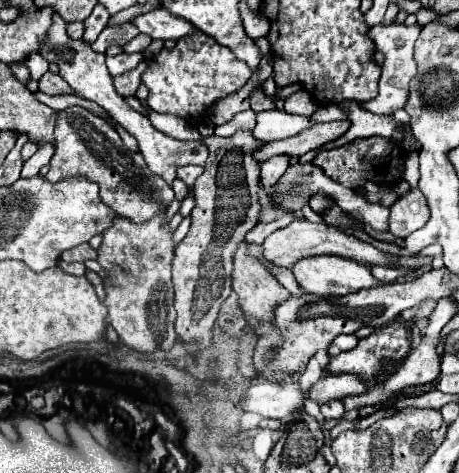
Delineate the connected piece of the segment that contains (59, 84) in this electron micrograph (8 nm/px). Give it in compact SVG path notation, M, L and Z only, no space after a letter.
M46 71L40 81L38 81L38 89L42 93L48 93L48 95L62 95L62 93L72 93L70 91L70 85L60 77L60 75L54 75L50 71Z

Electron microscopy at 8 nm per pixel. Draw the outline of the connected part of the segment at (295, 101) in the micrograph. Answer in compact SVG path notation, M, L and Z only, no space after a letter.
M306 91L292 93L292 95L284 101L284 111L286 111L286 113L296 113L296 115L306 115L306 117L310 117L316 109L318 109L316 99L314 99L310 93L306 93Z

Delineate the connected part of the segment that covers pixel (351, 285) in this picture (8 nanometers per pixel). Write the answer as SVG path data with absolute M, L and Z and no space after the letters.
M332 255L300 259L292 267L292 273L306 293L324 295L324 297L348 295L352 291L376 287L382 283L372 275L370 267Z

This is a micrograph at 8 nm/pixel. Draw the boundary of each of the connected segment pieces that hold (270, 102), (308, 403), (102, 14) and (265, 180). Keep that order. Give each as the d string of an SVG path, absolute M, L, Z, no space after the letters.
M258 85L252 95L250 95L250 107L252 111L266 111L266 109L276 109L276 103L274 103L274 97L268 97L262 89L262 85Z
M306 399L306 401L304 402L304 410L309 415L316 418L319 423L320 429L322 431L325 431L325 430L323 430L323 425L324 425L325 419L324 419L323 415L321 414L320 407L316 403L314 403L314 401L312 401L310 399Z
M98 3L96 7L94 7L94 11L90 13L90 17L84 21L84 27L86 27L86 33L84 33L84 39L86 41L96 41L96 37L100 35L100 31L106 27L106 23L108 23L108 11Z
M276 155L276 157L272 157L272 159L262 163L260 177L262 177L262 185L264 185L266 195L272 193L272 185L282 177L282 173L286 171L288 165L290 165L290 157L288 155Z

